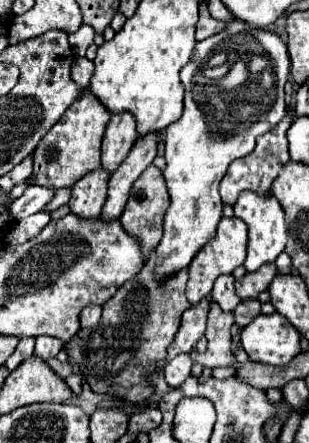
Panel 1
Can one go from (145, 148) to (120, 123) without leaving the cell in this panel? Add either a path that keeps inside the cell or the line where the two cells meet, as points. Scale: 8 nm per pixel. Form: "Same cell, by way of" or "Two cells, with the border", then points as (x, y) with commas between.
Two cells, with the border (110, 175), (127, 158), (131, 148), (138, 142), (138, 138)

